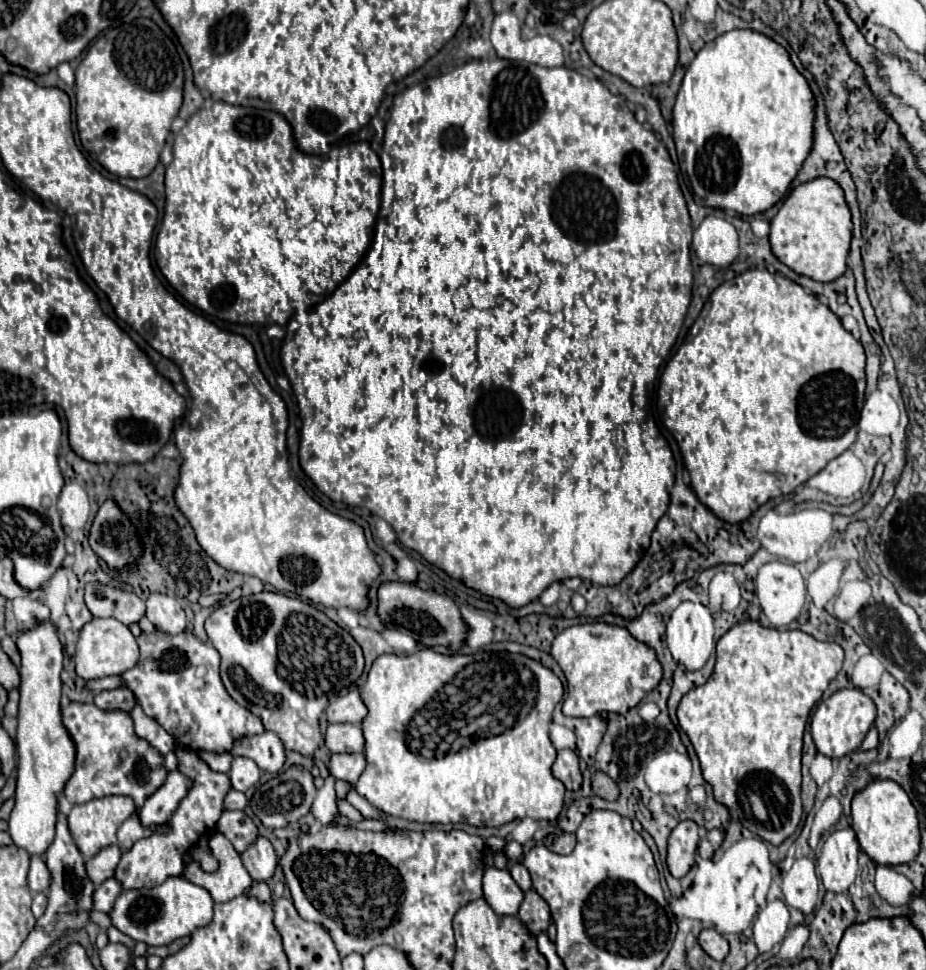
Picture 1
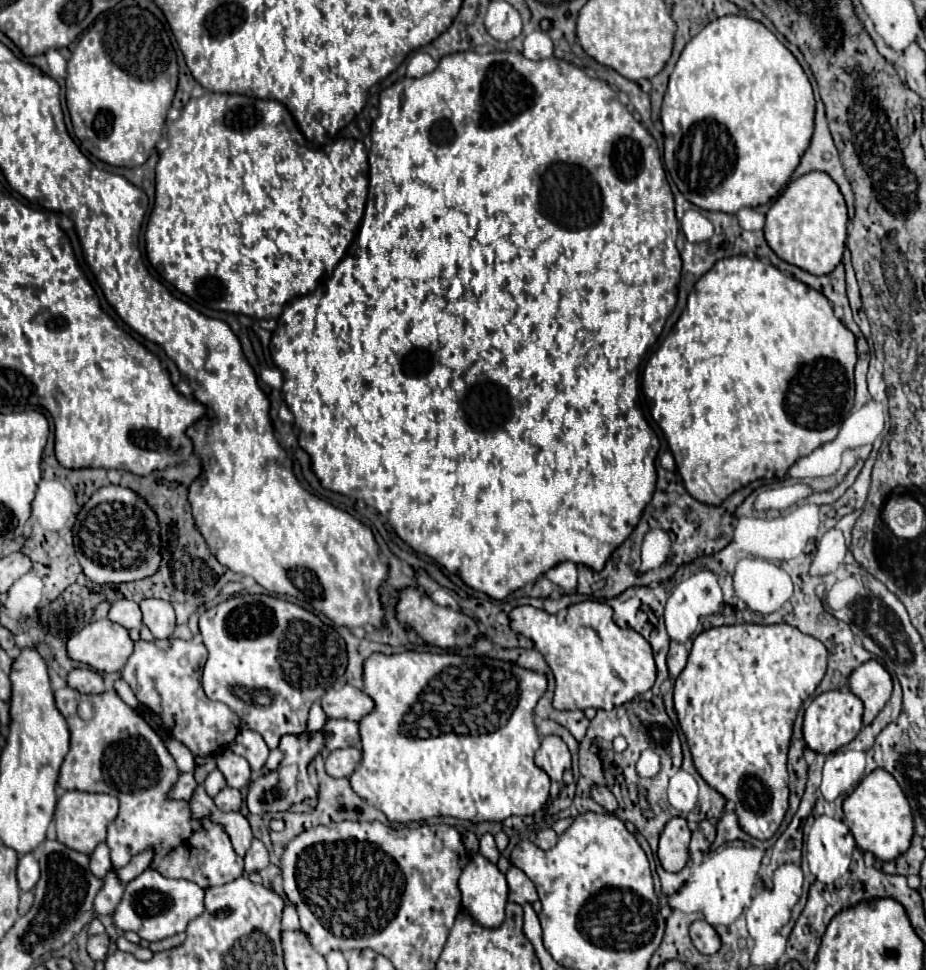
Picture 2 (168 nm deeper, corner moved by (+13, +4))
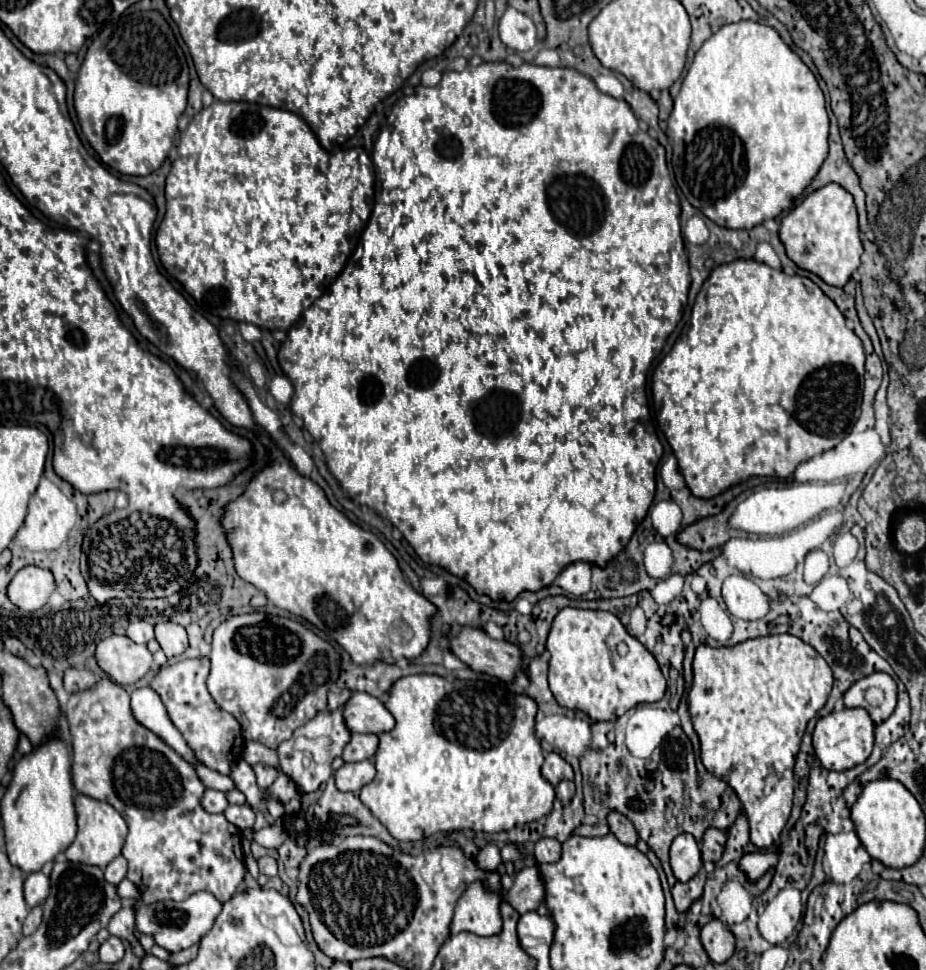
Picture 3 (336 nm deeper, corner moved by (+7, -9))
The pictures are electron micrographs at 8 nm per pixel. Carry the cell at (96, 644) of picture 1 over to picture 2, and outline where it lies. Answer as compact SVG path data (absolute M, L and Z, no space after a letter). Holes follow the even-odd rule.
M107 618L87 624L67 642L67 654L71 660L87 664L101 674L119 672L131 652L133 642L129 632Z

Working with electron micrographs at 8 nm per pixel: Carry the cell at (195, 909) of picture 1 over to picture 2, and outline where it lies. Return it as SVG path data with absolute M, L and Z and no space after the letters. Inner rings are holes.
M147 868L141 876L125 884L123 898L113 912L113 922L121 932L133 930L143 940L149 940L149 942L163 940L167 936L183 932L185 926L205 910L203 894L205 890L199 888L195 882L165 878L157 870Z

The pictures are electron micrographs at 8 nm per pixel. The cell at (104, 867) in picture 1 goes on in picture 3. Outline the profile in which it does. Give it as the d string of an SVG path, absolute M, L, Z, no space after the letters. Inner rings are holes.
M123 855L115 857L107 867L105 867L105 879L113 885L119 885L127 875L127 861Z

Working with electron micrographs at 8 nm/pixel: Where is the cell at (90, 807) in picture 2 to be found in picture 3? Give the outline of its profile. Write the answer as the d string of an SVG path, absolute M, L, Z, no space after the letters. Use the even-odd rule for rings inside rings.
M77 795L75 797L75 809L77 809L77 819L79 819L79 829L75 841L67 847L65 855L73 863L85 863L85 865L95 865L99 869L105 869L115 857L121 855L125 837L127 837L127 823L117 813L109 803L97 801L87 795Z

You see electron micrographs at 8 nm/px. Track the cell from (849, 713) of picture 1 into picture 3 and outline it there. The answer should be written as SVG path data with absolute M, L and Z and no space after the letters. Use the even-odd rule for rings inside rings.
M841 709L821 717L813 731L813 747L821 765L825 769L845 771L863 763L873 751L873 729L875 723L865 709Z

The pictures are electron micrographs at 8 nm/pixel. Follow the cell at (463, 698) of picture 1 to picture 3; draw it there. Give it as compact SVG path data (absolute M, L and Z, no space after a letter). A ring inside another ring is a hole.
M411 675L399 679L391 691L385 707L391 711L395 717L397 725L389 733L379 735L379 749L375 755L375 767L377 775L375 779L361 789L361 801L369 807L369 811L387 827L387 831L399 839L399 841L419 841L427 835L439 833L439 831L457 831L457 829L471 829L471 831L485 831L485 833L497 833L497 831L509 831L517 825L525 825L531 821L537 821L545 817L555 801L555 789L547 779L541 775L541 763L543 763L543 749L539 745L539 739L535 737L535 715L537 715L537 705L531 697L527 695L515 695L507 687L491 683L487 679L477 679L477 681L461 681L461 679L445 679L437 675Z

